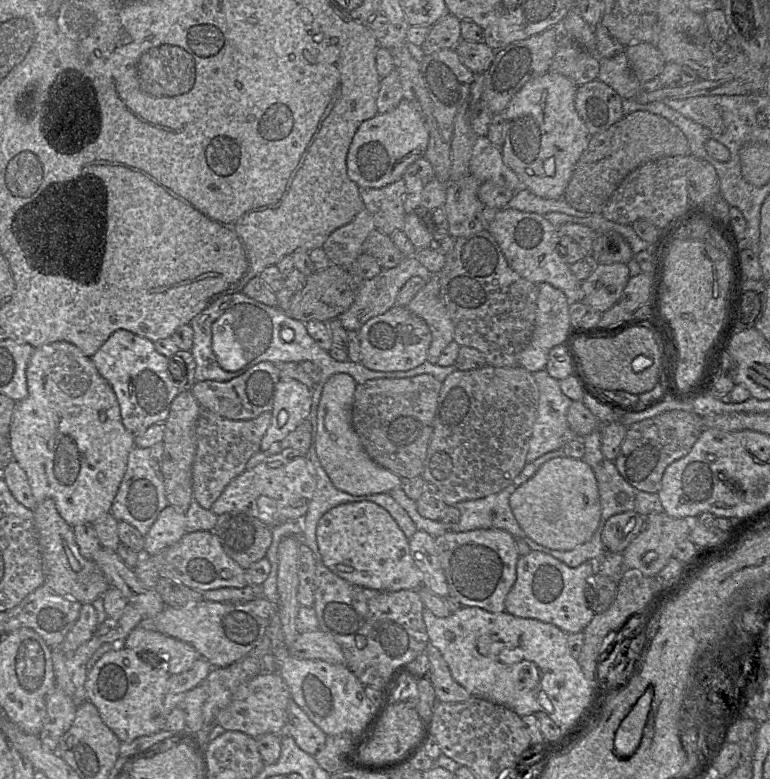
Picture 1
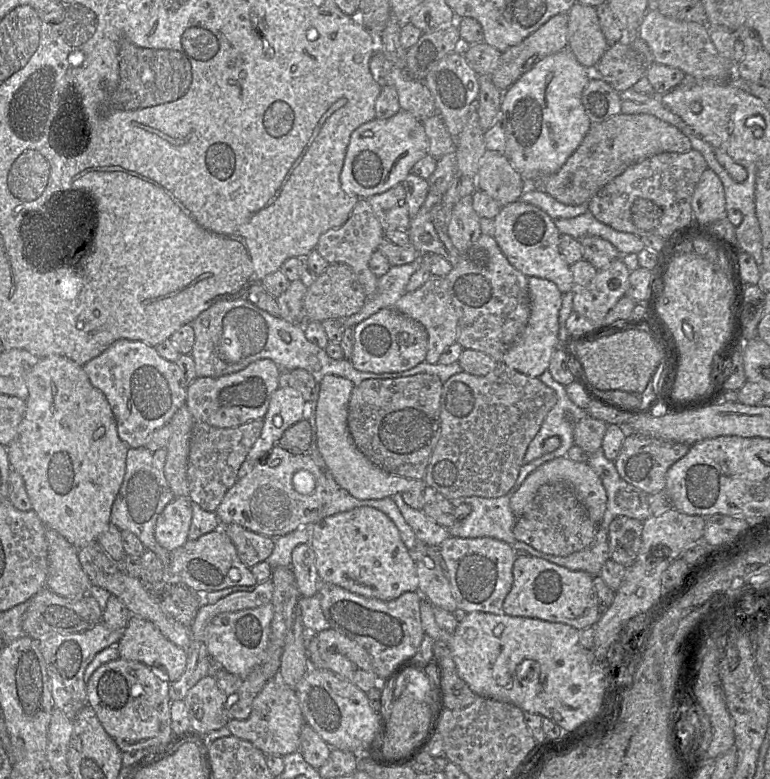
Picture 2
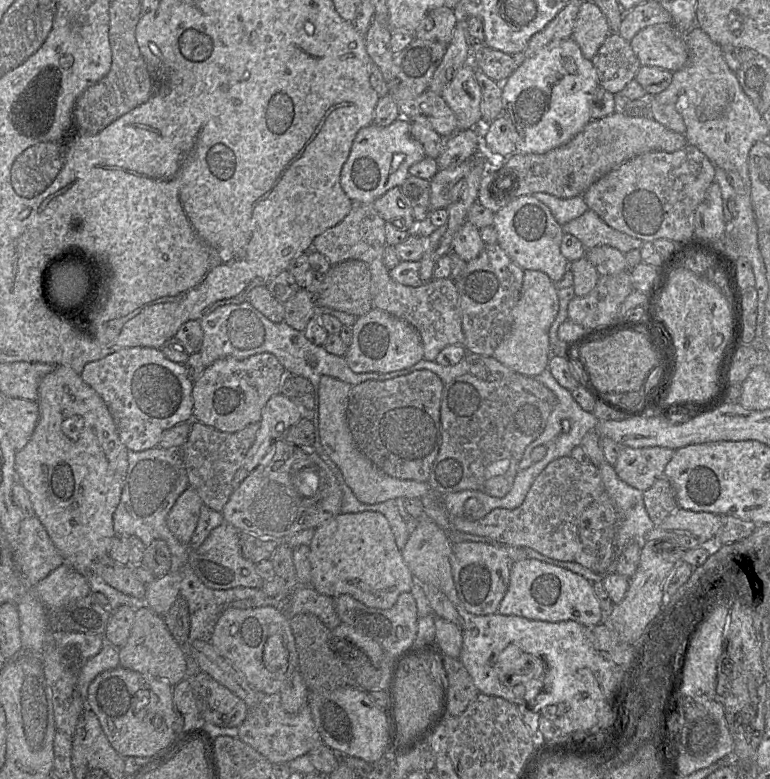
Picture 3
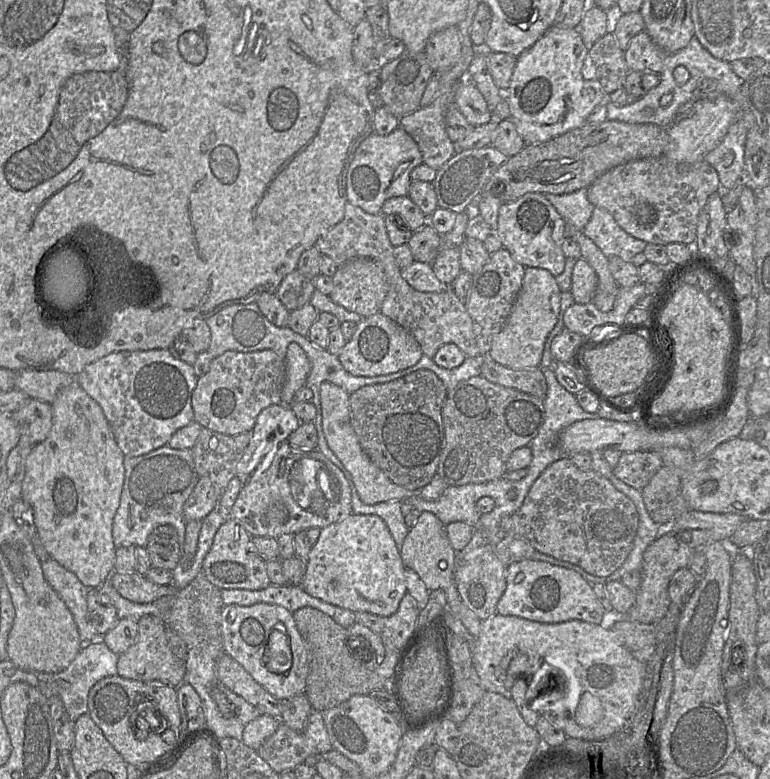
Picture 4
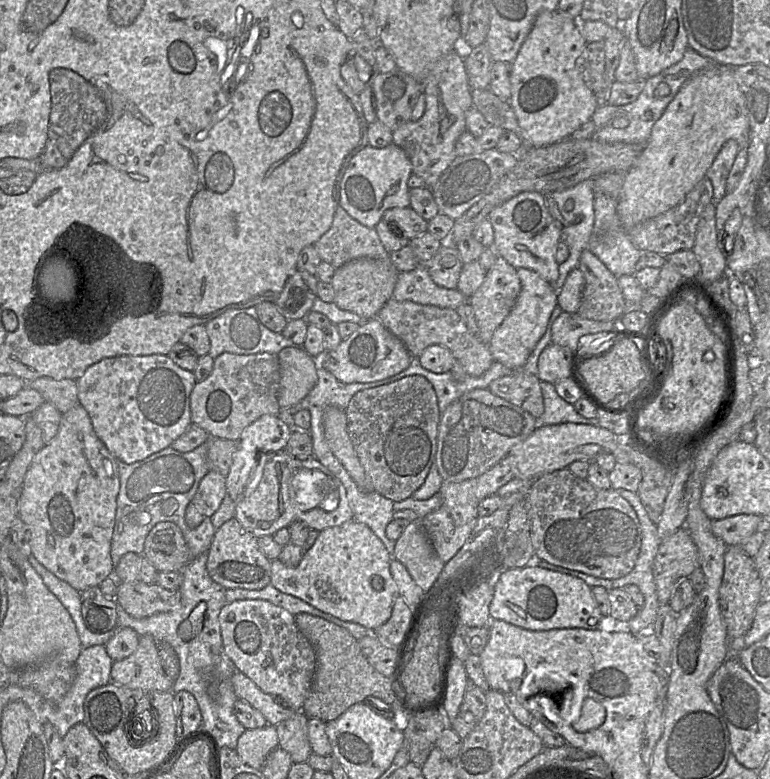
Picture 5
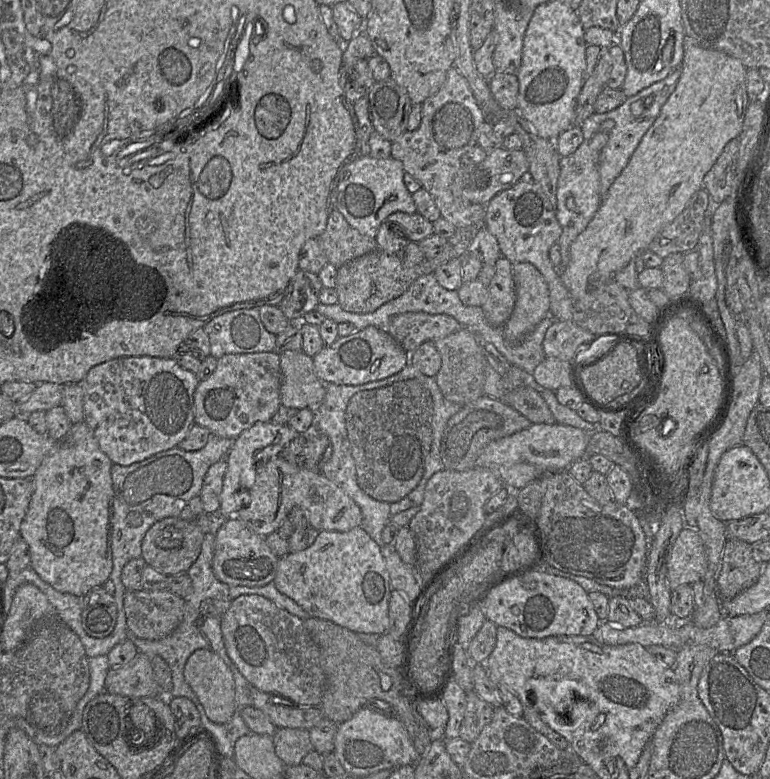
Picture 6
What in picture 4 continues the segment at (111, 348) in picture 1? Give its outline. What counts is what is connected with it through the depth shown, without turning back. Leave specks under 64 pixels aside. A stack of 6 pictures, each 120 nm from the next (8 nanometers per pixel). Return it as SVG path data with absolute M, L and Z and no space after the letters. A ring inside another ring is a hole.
M168 349L120 351L87 365L76 376L76 383L93 399L110 425L124 456L138 457L167 445L172 435L193 421L192 392L198 377L193 366L175 358Z

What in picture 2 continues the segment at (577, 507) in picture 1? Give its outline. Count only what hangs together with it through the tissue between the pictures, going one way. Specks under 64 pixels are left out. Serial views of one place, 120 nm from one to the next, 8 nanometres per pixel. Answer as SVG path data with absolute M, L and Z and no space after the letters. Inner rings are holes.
M567 456L545 462L526 477L510 499L510 508L515 516L519 517L524 513L525 508L532 501L540 486L552 481L568 483L586 509L590 520L597 526L601 524L607 504L607 494L601 479L588 463L573 461Z

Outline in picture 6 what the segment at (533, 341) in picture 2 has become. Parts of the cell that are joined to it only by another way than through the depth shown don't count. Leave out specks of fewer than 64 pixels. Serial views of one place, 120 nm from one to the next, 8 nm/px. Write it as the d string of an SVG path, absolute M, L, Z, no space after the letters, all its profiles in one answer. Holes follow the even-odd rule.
M514 263L512 273L516 300L503 327L505 339L511 344L519 344L546 317L550 298L548 285L533 264Z

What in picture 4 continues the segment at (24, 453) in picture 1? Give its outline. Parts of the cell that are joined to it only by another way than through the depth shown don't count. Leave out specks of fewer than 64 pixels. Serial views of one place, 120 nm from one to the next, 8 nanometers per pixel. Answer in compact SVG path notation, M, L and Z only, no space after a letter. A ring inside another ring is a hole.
M75 378L75 383L71 384L70 386L67 386L63 389L61 389L59 391L59 393L57 394L55 400L53 401L53 403L51 404L52 407L52 413L53 413L53 417L52 417L52 427L51 430L48 434L48 436L46 437L46 439L36 445L33 446L31 452L29 453L27 459L26 459L26 464L25 464L25 475L24 475L24 479L22 481L22 490L21 490L21 498L26 501L32 508L33 510L33 516L34 516L34 523L35 523L35 527L36 527L36 532L37 532L37 536L38 539L41 543L41 545L44 547L44 549L46 550L46 552L49 554L50 558L54 559L55 561L57 561L61 566L63 566L65 569L73 572L77 578L81 581L81 583L86 586L88 589L98 589L101 585L103 585L105 582L109 582L109 578L111 576L111 574L114 572L114 565L115 565L115 557L116 557L116 547L113 543L113 536L112 536L112 531L113 531L113 521L114 521L114 517L116 514L116 511L119 507L120 504L120 499L121 499L121 494L122 494L122 490L123 490L123 485L124 485L124 478L125 478L125 468L124 468L124 454L121 451L121 449L119 448L115 437L112 433L112 430L110 428L110 425L103 413L103 410L101 409L101 407L99 406L99 404L93 400L79 385L78 383L76 383L76 378Z

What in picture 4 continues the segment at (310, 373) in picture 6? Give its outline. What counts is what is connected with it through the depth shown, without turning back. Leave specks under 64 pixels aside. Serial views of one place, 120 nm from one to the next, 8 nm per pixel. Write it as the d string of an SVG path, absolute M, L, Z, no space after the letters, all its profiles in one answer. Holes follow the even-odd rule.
M290 343L285 356L285 380L281 392L281 403L293 403L296 392L306 384L311 363L297 343Z

